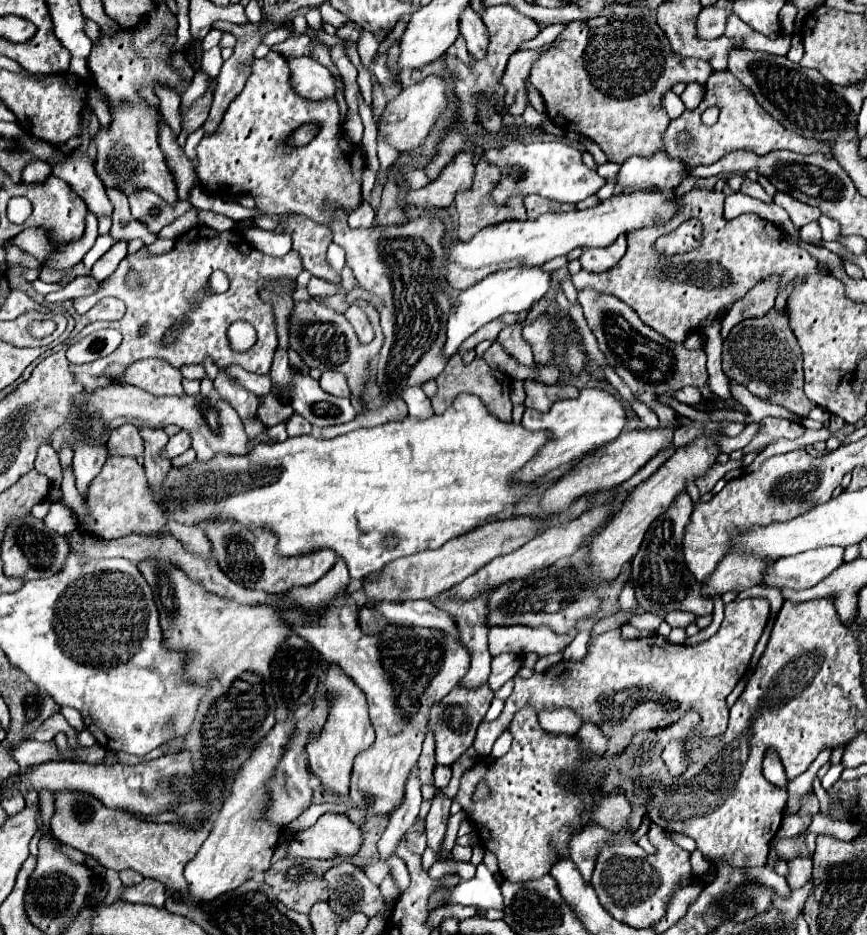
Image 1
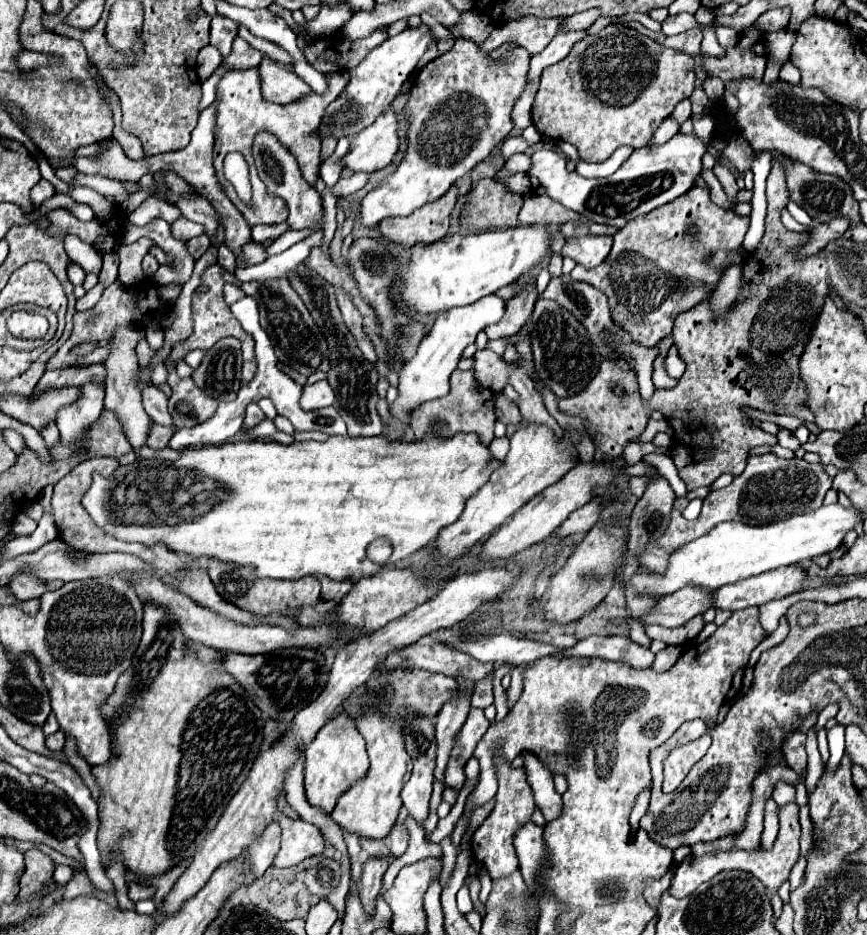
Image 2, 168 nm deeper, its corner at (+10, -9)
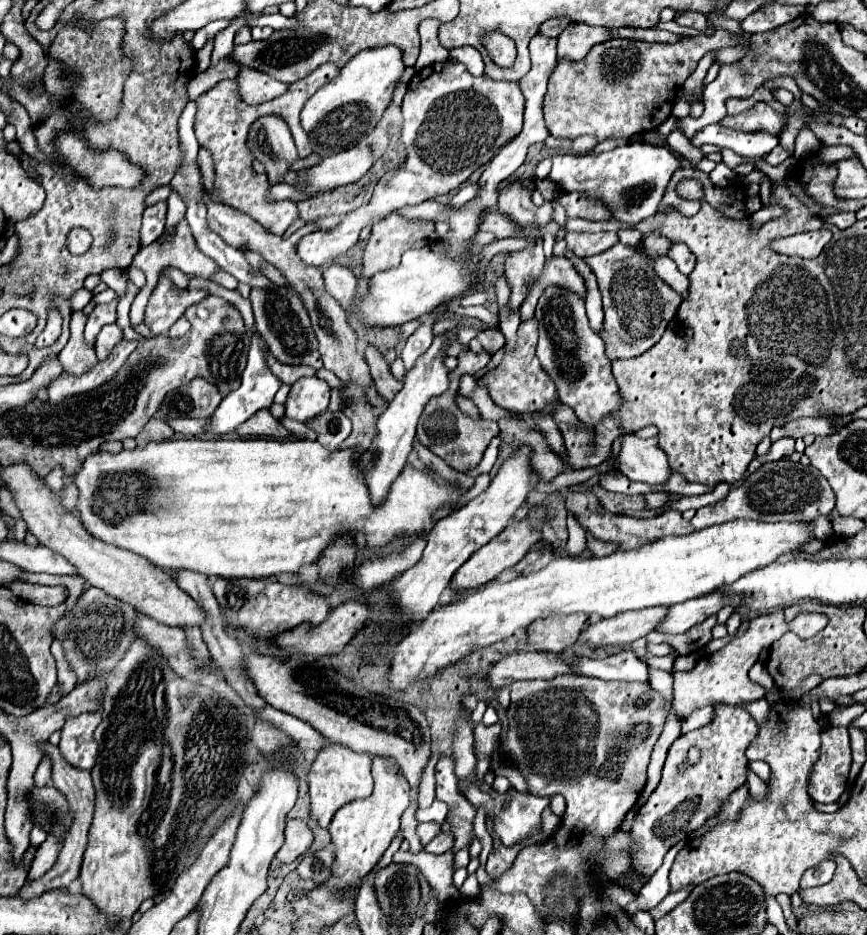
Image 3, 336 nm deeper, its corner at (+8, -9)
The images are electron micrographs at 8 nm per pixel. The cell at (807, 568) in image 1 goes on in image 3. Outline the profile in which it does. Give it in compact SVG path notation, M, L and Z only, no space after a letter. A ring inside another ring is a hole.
M719 591L711 595L703 595L699 599L689 599L687 603L679 603L669 607L669 615L657 627L663 633L685 633L697 623L703 623L707 617L719 613L723 607L739 607L739 595L719 595Z

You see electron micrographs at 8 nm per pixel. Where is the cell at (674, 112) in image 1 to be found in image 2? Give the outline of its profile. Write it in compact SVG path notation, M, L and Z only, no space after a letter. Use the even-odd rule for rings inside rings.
M669 117L669 119L665 119L665 123L661 123L661 127L653 133L653 139L649 141L649 145L663 145L663 143L667 143L677 131L679 131L677 121Z

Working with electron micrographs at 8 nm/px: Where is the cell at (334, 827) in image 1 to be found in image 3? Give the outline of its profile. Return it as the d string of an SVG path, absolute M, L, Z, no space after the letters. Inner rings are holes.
M291 819L285 827L285 845L279 849L277 859L281 863L291 863L297 857L305 855L313 845L313 833L301 819Z

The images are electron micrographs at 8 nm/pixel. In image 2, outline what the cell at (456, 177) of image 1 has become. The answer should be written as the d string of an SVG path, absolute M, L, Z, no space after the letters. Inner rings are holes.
M457 185L449 189L449 195L413 211L407 217L383 219L379 223L379 233L403 249L415 243L433 243L447 235L449 219L457 201Z

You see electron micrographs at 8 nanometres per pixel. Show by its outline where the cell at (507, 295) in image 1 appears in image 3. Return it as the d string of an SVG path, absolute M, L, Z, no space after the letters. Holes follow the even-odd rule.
M447 333L435 335L431 347L417 359L417 363L411 367L411 371L407 371L405 379L403 379L403 389L395 395L395 399L389 403L389 407L379 415L377 419L377 437L371 443L371 447L361 455L361 467L367 473L367 485L371 491L371 499L373 503L381 503L391 487L391 483L395 481L395 477L401 473L401 469L407 463L407 457L413 449L413 439L415 439L415 427L417 421L427 405L427 401L435 395L441 395L443 391L447 391L449 385L449 369L445 367L445 357L447 357L447 347L455 341L451 337L447 337Z

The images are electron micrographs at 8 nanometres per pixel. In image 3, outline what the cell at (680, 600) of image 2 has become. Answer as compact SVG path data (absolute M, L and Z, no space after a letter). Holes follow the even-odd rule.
M649 607L647 611L625 611L611 619L599 619L583 629L581 637L591 647L605 645L629 645L639 637L645 637L659 625L659 619L667 615L667 607Z

